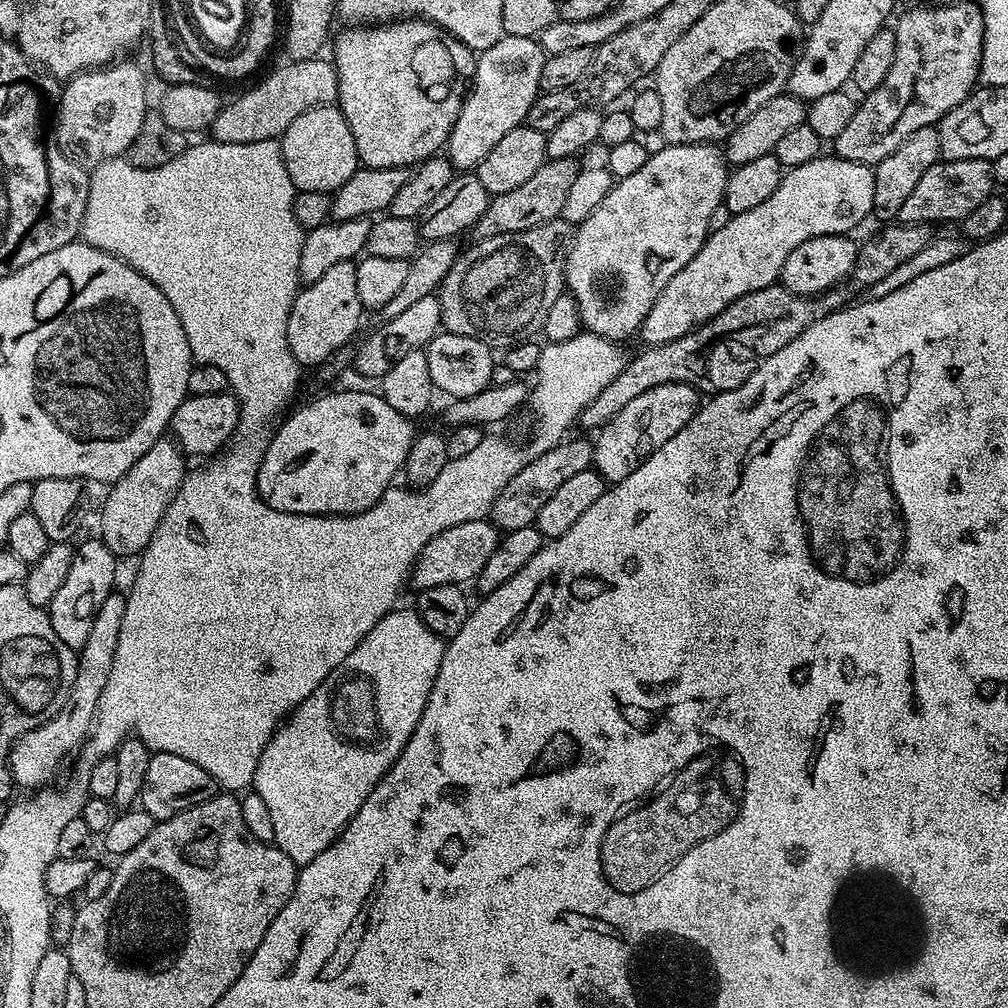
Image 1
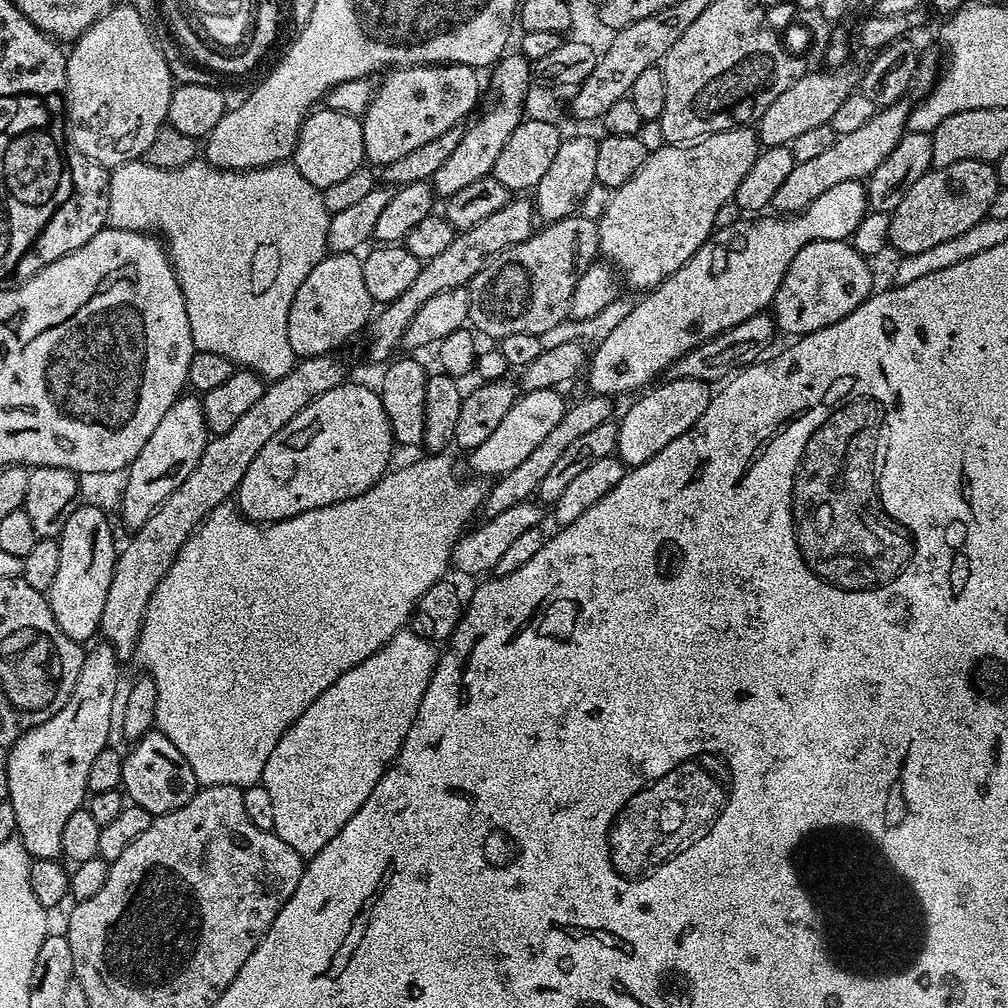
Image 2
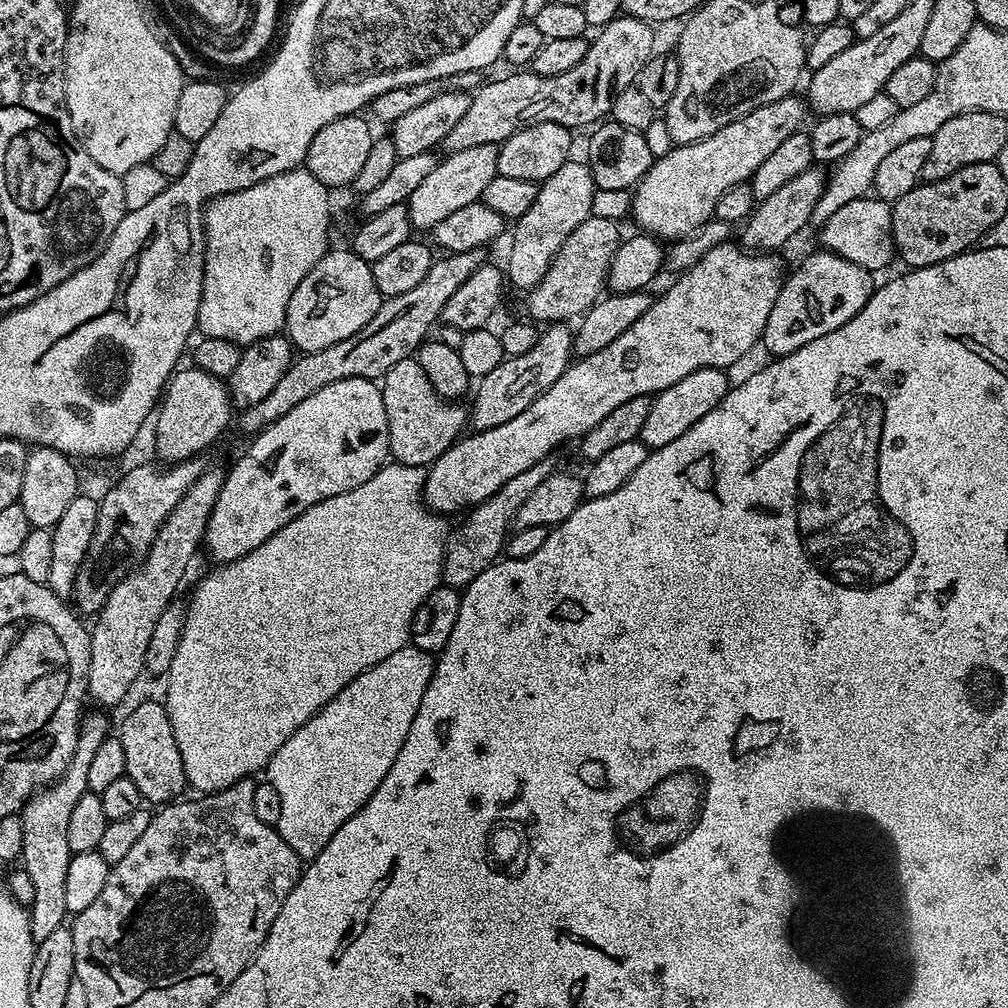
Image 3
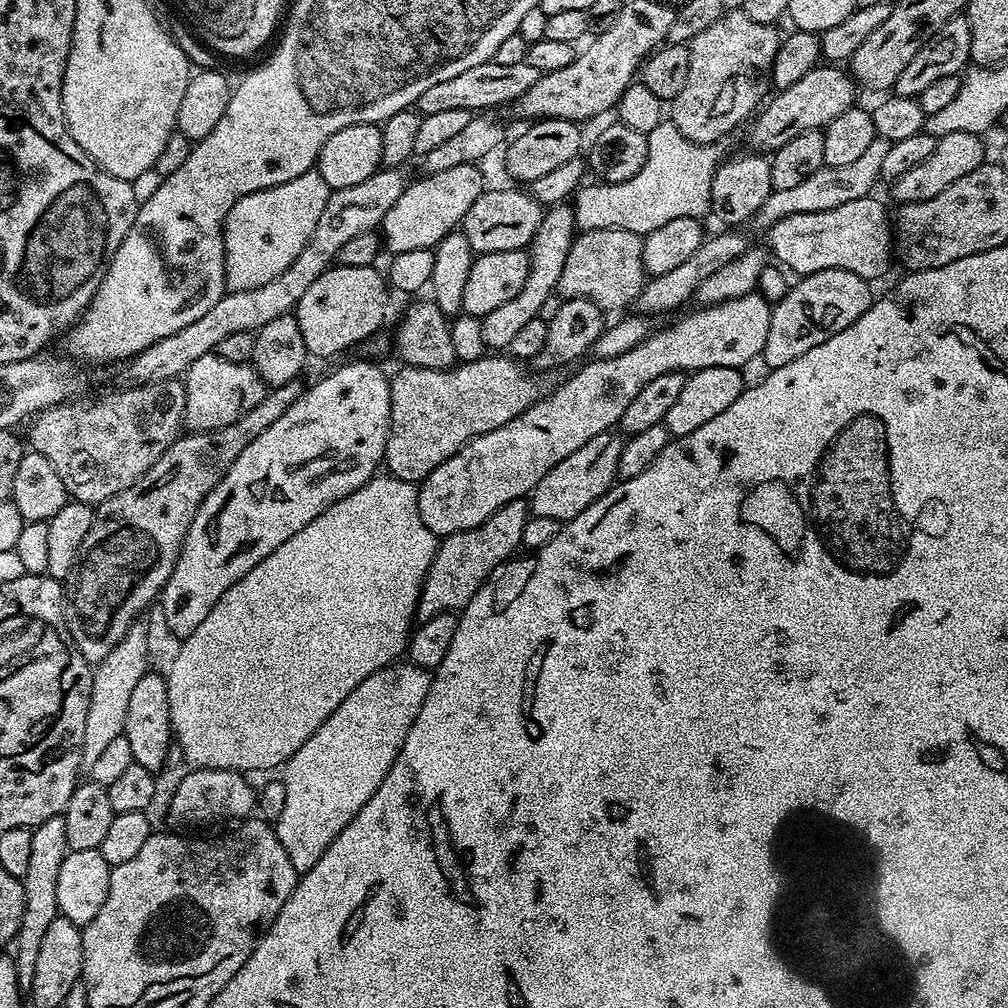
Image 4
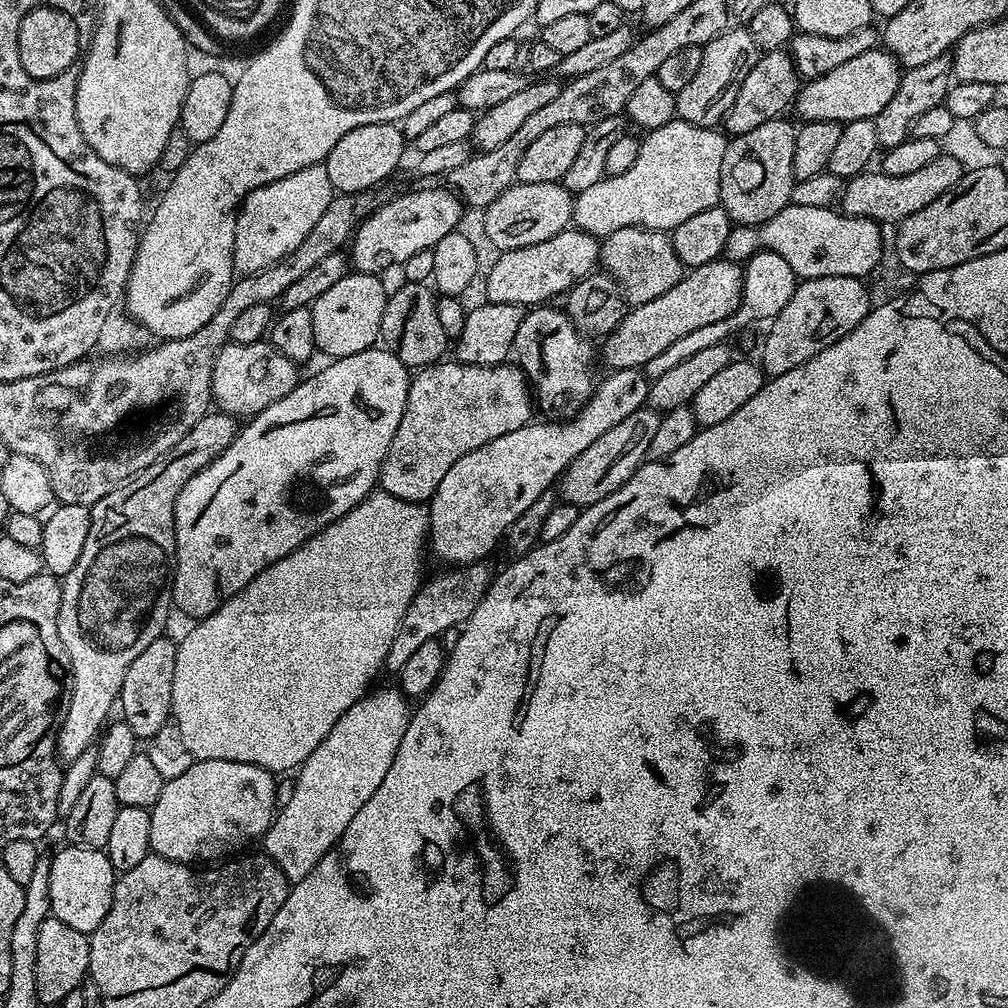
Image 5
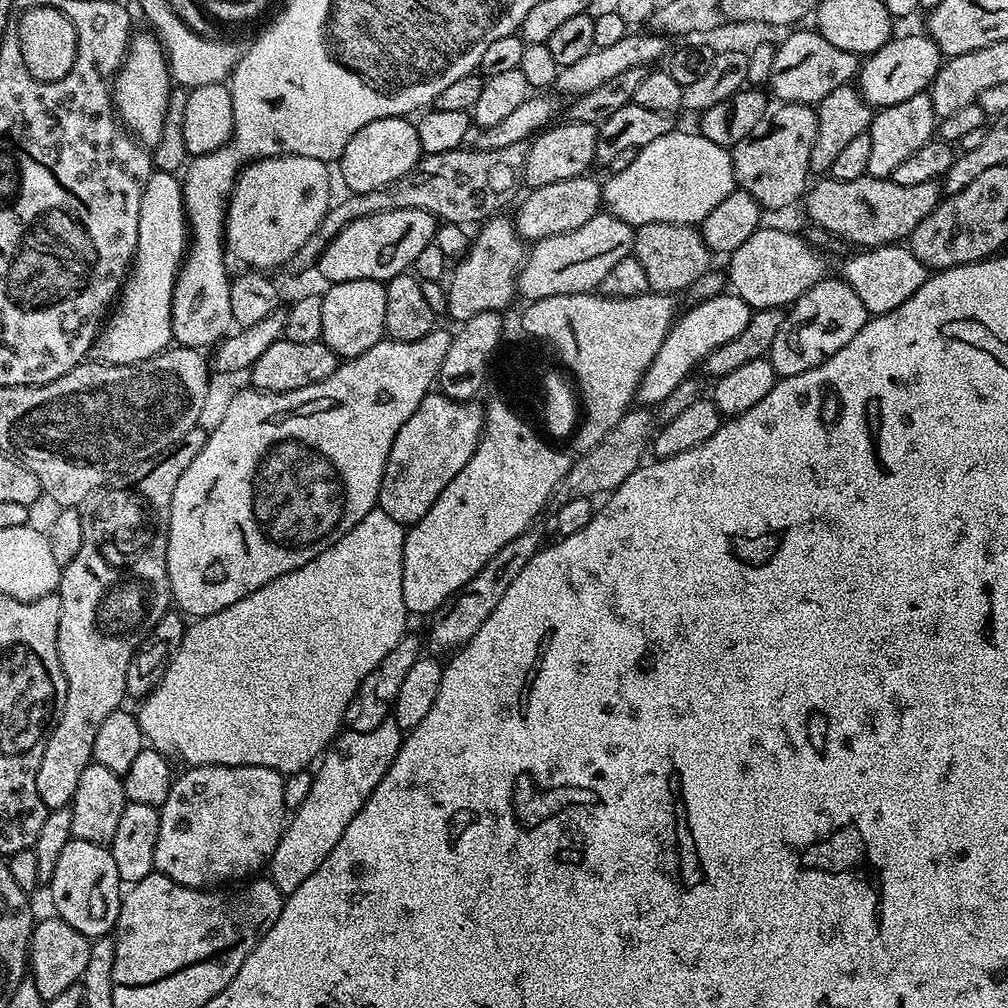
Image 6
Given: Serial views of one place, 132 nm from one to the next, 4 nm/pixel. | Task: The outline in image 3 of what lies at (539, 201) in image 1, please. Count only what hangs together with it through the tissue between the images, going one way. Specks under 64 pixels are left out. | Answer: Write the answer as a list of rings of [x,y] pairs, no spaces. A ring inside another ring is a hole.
[[[475,248],[472,251],[449,253],[442,256],[442,259],[435,259],[429,273],[418,285],[406,290],[404,294],[385,299],[374,314],[374,318],[370,318],[370,322],[366,322],[366,326],[358,330],[358,334],[350,334],[350,338],[334,346],[326,346],[326,350],[314,350],[297,355],[289,364],[286,374],[282,374],[278,386],[274,386],[274,390],[270,390],[270,394],[266,394],[262,402],[239,413],[238,424],[240,420],[241,430],[252,432],[251,434],[263,432],[268,425],[278,422],[278,418],[290,414],[290,410],[294,410],[298,402],[306,402],[310,394],[318,394],[322,386],[330,386],[330,382],[342,382],[355,376],[363,380],[379,381],[390,370],[390,366],[409,359],[424,342],[432,324],[436,320],[438,322],[443,315],[445,302],[466,282],[466,278],[474,270],[485,263],[484,254],[483,249]]]

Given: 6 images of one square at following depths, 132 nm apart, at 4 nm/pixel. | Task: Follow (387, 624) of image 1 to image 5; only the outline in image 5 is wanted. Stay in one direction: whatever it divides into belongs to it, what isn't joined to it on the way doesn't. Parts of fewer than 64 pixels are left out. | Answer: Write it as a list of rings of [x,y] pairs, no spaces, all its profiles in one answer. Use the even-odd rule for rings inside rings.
[[[399,687],[371,691],[334,722],[334,730],[322,738],[318,750],[300,765],[290,802],[273,816],[272,825],[262,838],[263,855],[272,859],[288,881],[306,878],[318,866],[322,857],[336,847],[354,814],[382,786],[382,778],[386,778],[390,762],[398,754],[402,734],[406,734],[409,715],[409,697]]]

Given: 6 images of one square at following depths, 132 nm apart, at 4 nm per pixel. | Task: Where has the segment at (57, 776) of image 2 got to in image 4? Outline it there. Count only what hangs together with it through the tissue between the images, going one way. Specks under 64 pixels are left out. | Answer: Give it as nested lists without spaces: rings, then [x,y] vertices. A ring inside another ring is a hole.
[[[55,816],[32,829],[30,849],[30,867],[22,877],[24,886],[24,913],[20,929],[14,941],[14,963],[16,966],[16,983],[21,989],[31,989],[34,982],[34,966],[38,962],[38,946],[42,946],[42,937],[50,922],[59,913],[58,873],[62,871],[62,862],[68,857],[70,849],[66,842],[66,822],[63,816]]]

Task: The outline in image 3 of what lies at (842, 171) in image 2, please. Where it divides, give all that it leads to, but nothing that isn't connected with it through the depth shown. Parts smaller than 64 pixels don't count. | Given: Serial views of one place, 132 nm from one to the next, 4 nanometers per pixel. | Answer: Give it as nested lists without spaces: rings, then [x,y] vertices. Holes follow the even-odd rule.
[[[813,166],[802,170],[798,178],[780,187],[770,198],[759,201],[753,213],[743,225],[744,233],[738,237],[739,243],[749,250],[780,250],[791,236],[796,236],[804,227],[809,227],[814,206],[818,206],[818,198],[824,193],[826,172],[823,167]]]

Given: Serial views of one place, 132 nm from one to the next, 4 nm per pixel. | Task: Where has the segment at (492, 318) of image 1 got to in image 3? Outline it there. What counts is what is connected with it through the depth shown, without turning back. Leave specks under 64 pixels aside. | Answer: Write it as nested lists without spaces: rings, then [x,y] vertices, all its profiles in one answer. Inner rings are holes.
[[[590,215],[586,222],[578,226],[578,230],[574,230],[574,234],[570,234],[570,238],[566,238],[566,242],[552,260],[552,265],[546,270],[542,282],[527,293],[527,315],[533,321],[572,322],[572,319],[575,321],[583,317],[601,299],[606,288],[608,271],[612,269],[612,259],[622,243],[620,227],[617,221],[610,218]]]

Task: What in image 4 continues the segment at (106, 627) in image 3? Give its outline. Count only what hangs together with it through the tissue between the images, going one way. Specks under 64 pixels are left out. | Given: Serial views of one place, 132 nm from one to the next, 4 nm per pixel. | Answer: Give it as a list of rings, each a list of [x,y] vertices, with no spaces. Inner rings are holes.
[[[143,623],[130,626],[128,633],[106,654],[106,658],[95,665],[92,674],[92,693],[90,694],[90,710],[86,710],[86,738],[82,738],[81,765],[90,770],[94,762],[102,755],[107,744],[124,735],[126,726],[126,710],[130,706],[130,694],[138,681],[150,671],[148,664],[148,632]]]

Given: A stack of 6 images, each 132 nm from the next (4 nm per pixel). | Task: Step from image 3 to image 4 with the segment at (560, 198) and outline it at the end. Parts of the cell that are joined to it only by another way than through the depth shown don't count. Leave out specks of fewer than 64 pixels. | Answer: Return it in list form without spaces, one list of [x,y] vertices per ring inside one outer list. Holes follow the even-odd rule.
[[[567,203],[549,207],[544,213],[542,222],[528,245],[528,277],[526,286],[518,290],[518,295],[510,298],[498,310],[490,310],[490,314],[479,317],[482,328],[482,341],[488,350],[507,350],[510,342],[519,334],[524,323],[537,319],[540,311],[548,304],[548,299],[559,289],[562,278],[562,266],[566,266],[566,258],[570,254],[570,246],[578,229],[571,207]]]

